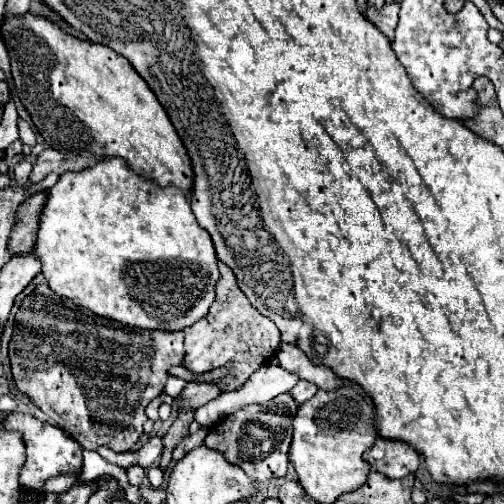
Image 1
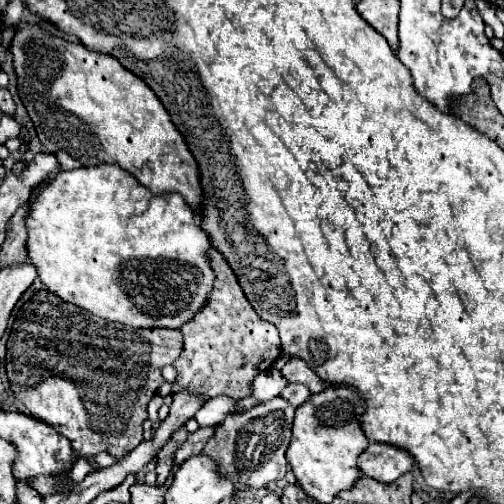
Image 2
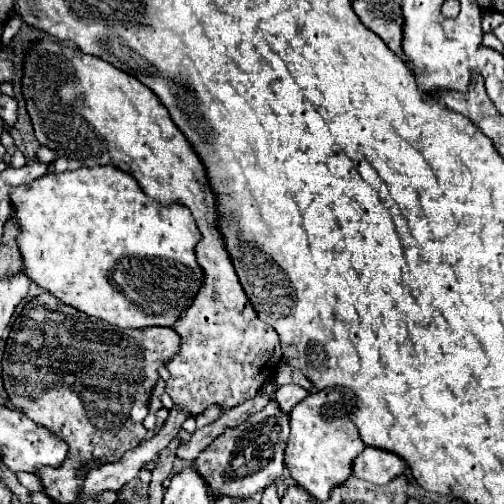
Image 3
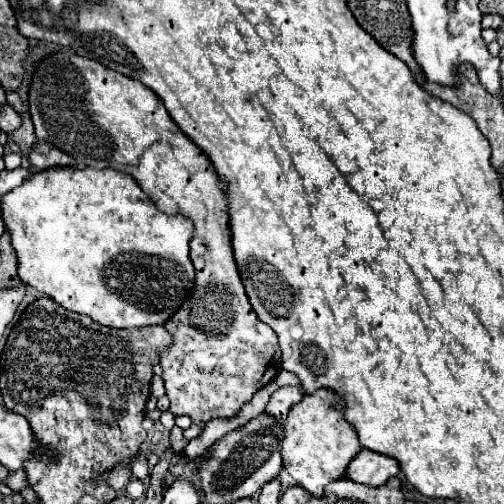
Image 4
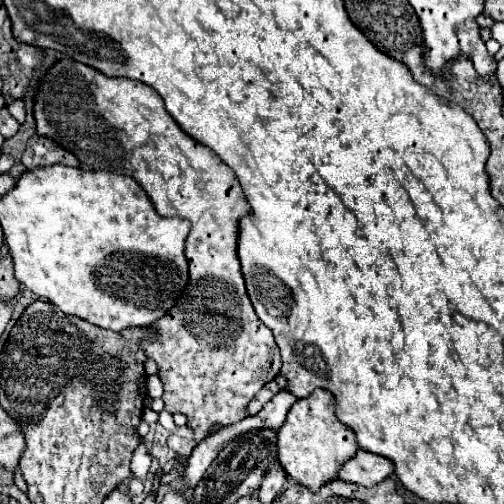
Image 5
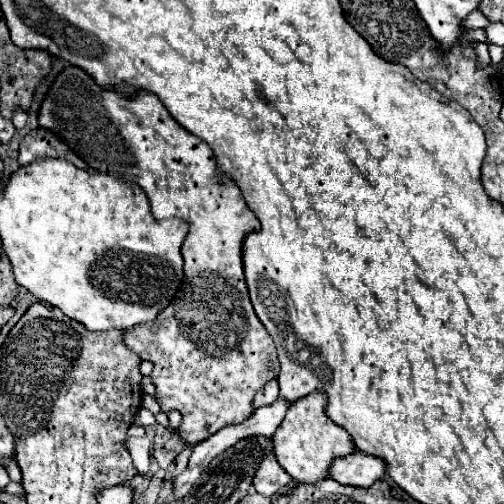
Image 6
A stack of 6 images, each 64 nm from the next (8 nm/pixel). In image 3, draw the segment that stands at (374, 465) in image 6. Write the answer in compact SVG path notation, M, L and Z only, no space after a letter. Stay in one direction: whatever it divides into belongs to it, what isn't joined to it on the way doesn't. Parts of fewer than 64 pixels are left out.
M366 448L360 456L354 458L352 464L352 474L372 484L388 484L396 476L404 474L404 470L406 464L400 460L400 456L380 448Z

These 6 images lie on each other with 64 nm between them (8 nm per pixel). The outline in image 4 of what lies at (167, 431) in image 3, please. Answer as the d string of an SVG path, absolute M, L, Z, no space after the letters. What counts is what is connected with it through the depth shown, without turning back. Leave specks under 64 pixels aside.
M128 460L128 462L120 464L118 468L114 468L114 470L106 472L106 474L104 474L104 480L106 480L106 482L110 482L110 486L112 486L114 490L120 490L120 488L122 488L122 486L126 486L126 484L130 482L130 478L132 478L130 466L132 466L132 460Z

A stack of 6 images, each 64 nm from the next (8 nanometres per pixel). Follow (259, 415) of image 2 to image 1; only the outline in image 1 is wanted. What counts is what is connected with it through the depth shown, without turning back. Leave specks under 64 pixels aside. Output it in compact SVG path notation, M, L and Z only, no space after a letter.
M286 394L272 398L268 404L244 406L242 410L234 412L232 416L216 424L210 430L204 444L210 450L222 452L230 464L240 466L258 484L270 478L286 476L288 448L292 440L292 422L294 422L296 410L298 410L298 404L292 400L292 396L286 396Z

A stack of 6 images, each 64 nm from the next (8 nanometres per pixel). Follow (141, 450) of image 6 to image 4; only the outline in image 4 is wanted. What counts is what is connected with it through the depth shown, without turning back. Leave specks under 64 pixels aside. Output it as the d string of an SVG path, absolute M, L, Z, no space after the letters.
M140 452L140 454L138 454L138 458L136 458L136 462L134 462L132 466L134 466L134 468L132 468L134 478L144 480L144 478L149 475L148 458L146 458L146 452Z

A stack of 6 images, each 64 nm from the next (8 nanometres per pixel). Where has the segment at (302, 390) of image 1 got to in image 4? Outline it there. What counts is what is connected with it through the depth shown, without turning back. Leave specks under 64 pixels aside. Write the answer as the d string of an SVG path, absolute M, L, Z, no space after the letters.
M282 386L270 396L270 402L266 404L264 412L268 412L268 416L272 416L276 422L284 422L290 408L296 402L300 402L302 398L304 398L304 394L300 392L298 386Z

